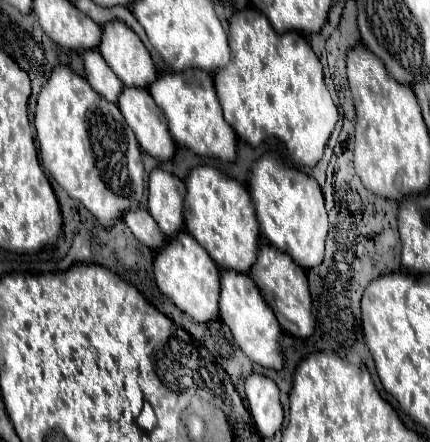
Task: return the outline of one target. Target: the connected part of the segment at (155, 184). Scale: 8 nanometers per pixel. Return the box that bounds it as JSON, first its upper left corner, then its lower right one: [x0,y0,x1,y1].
[147,168,185,238]

